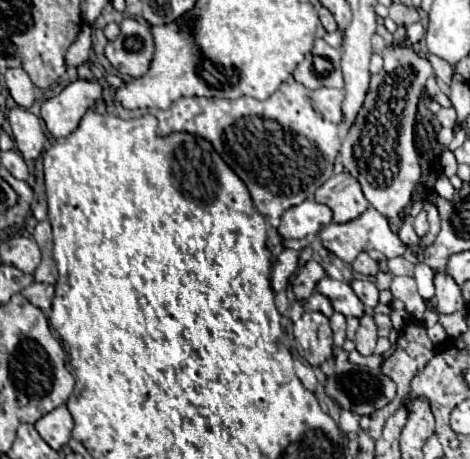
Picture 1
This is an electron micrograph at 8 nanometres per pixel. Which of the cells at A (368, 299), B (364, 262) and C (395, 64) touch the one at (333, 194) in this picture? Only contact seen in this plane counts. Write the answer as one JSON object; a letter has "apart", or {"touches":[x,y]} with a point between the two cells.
{"A":"apart","B":"apart","C":{"touches":[361,187]}}

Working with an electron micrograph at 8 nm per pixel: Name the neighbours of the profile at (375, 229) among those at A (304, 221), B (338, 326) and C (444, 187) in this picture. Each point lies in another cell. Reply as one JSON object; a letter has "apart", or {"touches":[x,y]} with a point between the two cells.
{"A":{"touches":[325,227]},"B":"apart","C":"apart"}

